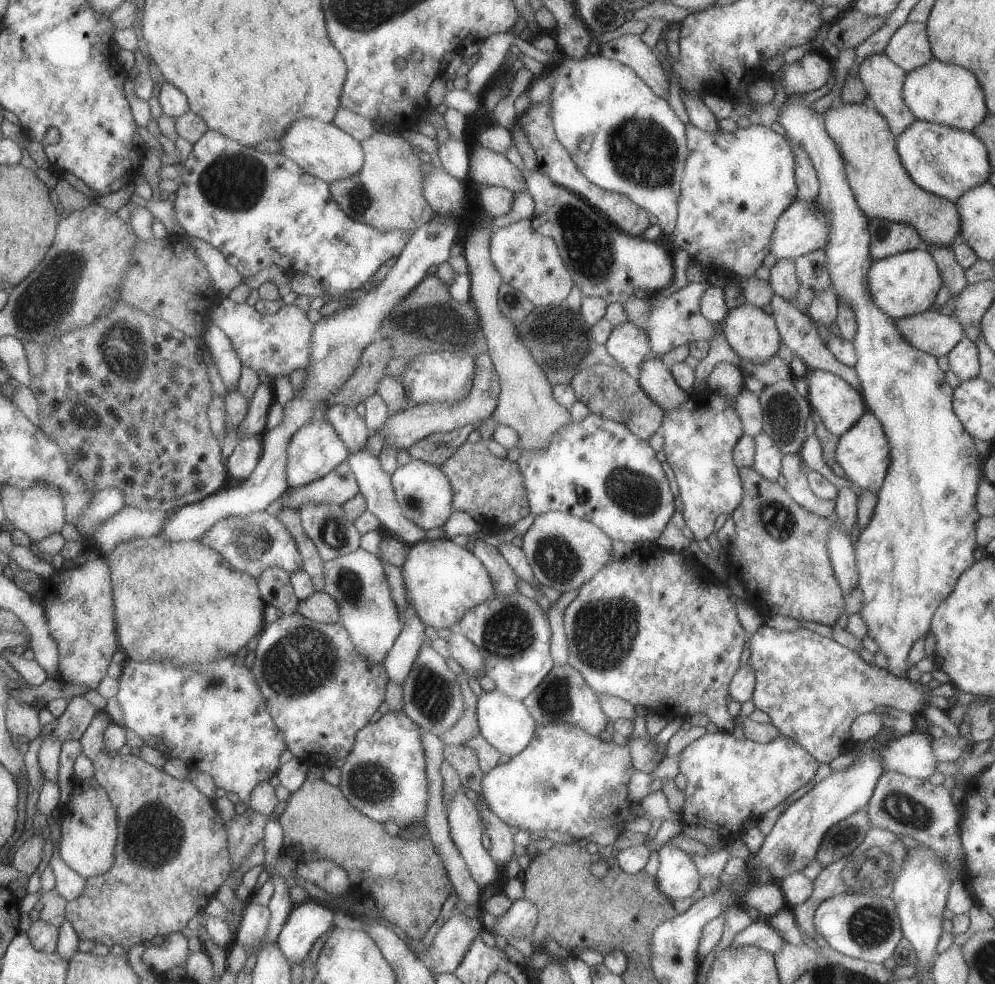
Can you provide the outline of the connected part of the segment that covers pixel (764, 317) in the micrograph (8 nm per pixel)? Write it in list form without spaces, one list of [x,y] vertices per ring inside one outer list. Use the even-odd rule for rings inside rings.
[[[743,302],[728,310],[721,323],[722,336],[739,358],[749,362],[767,362],[778,352],[779,334],[771,314]]]

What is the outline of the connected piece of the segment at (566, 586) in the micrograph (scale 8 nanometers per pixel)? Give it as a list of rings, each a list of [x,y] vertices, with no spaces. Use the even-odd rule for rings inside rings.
[[[550,511],[535,516],[522,541],[521,549],[536,583],[561,594],[578,590],[611,559],[611,539],[595,524],[567,512]]]

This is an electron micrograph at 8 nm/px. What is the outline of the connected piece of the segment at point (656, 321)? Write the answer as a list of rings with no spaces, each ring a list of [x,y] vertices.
[[[708,282],[688,283],[684,288],[669,294],[667,298],[656,298],[657,294],[651,294],[649,297],[649,316],[647,316],[647,326],[645,326],[645,335],[651,346],[651,353],[659,358],[674,348],[683,344],[689,344],[692,341],[709,342],[715,336],[715,328],[719,323],[713,323],[706,320],[700,314],[699,296],[708,288]]]

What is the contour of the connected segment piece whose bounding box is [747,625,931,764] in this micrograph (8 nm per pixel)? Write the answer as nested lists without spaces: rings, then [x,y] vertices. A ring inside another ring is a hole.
[[[762,625],[748,636],[747,644],[748,664],[755,678],[751,696],[755,709],[767,714],[779,736],[793,740],[797,746],[813,756],[817,763],[829,764],[832,759],[853,748],[855,743],[851,739],[850,725],[861,714],[872,712],[877,706],[889,706],[909,715],[917,715],[925,704],[929,705],[931,692],[925,692],[919,684],[910,682],[906,677],[897,678],[886,669],[869,666],[857,652],[809,630],[799,628],[791,632],[779,632]]]

